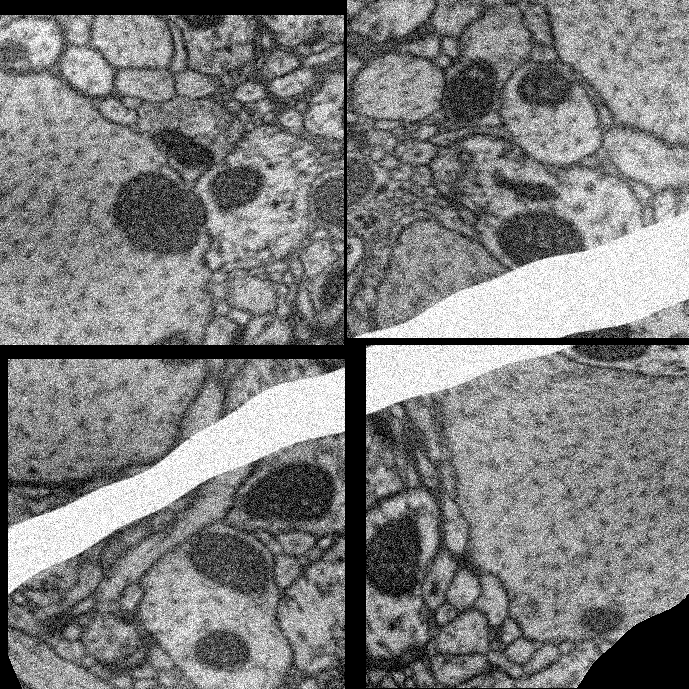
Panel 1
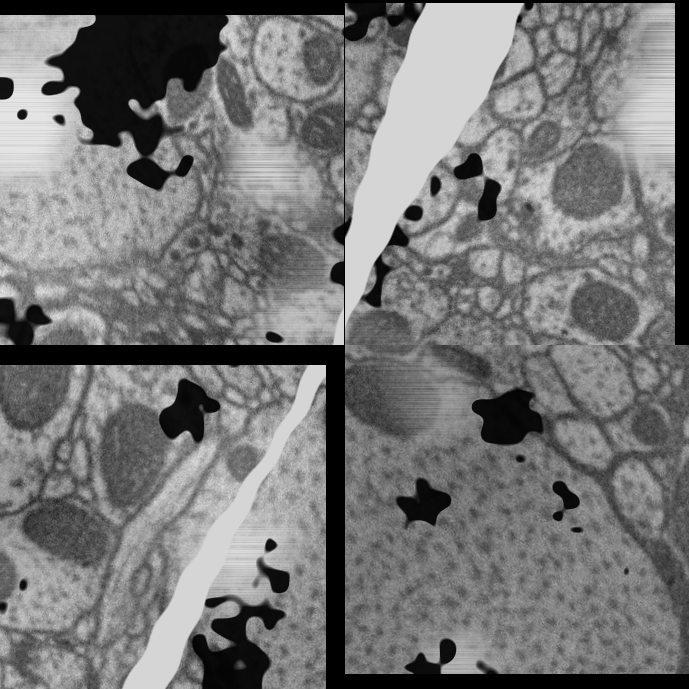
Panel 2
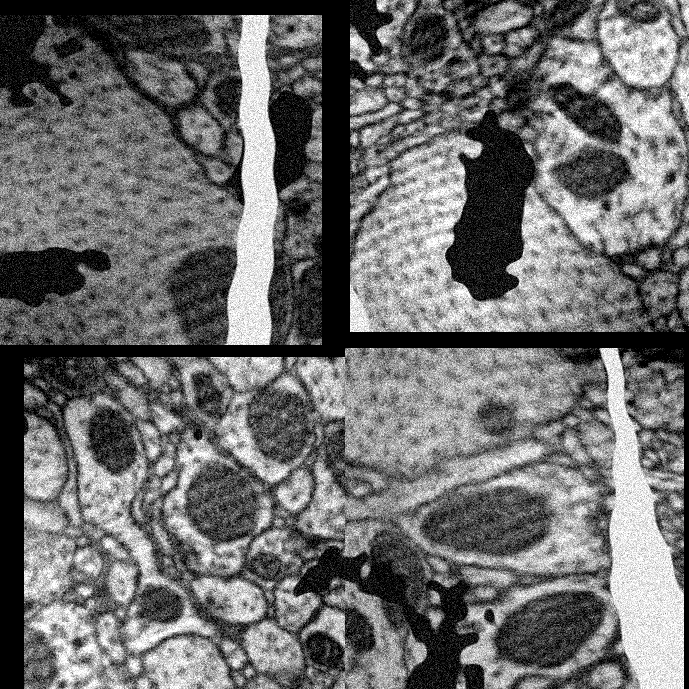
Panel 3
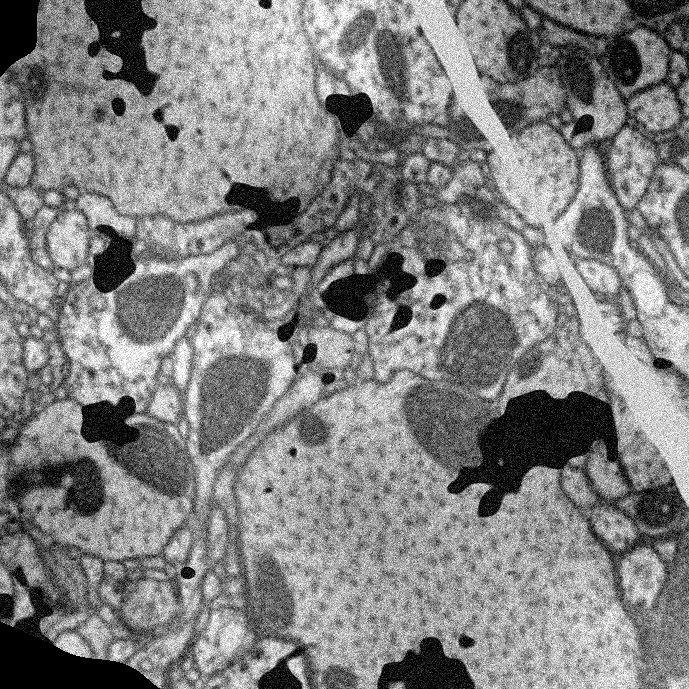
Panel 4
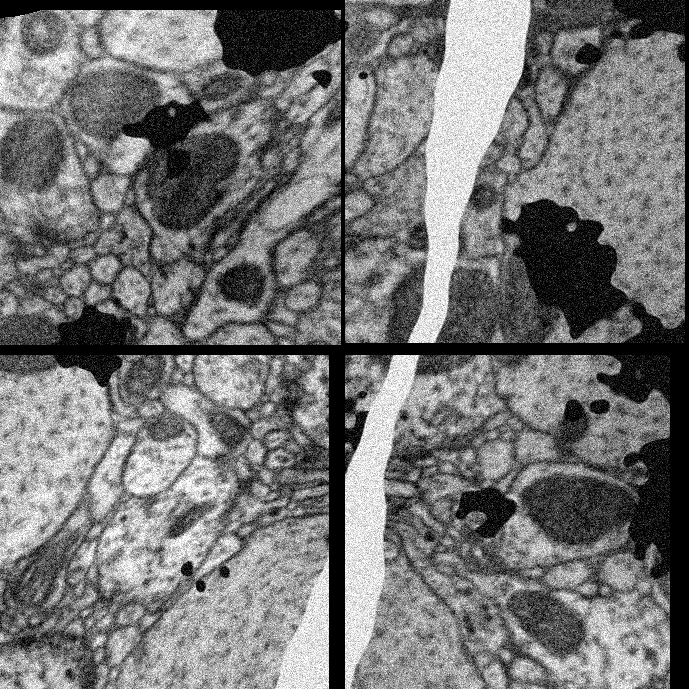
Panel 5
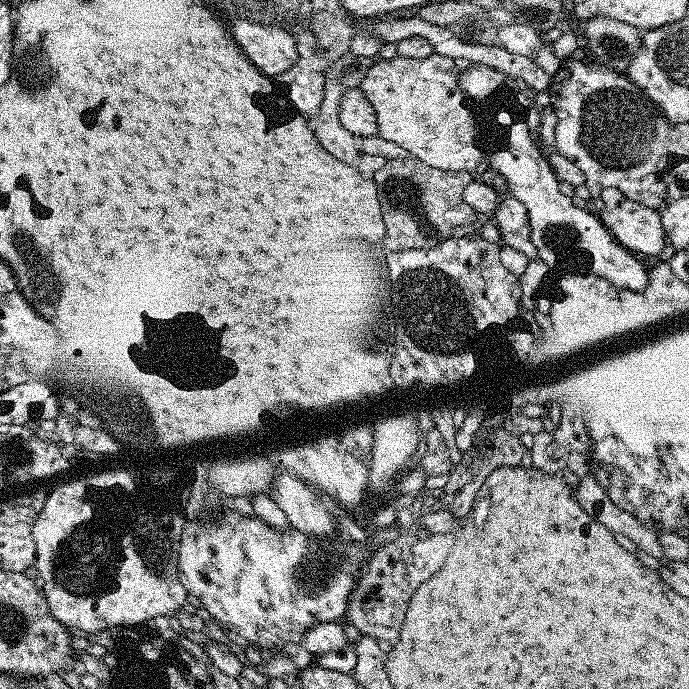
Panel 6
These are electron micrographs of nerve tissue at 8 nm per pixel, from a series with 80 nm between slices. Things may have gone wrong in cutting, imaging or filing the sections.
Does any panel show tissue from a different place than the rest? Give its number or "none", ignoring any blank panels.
none

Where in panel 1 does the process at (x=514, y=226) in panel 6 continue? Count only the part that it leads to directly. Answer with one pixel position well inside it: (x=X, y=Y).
(x=294, y=84)

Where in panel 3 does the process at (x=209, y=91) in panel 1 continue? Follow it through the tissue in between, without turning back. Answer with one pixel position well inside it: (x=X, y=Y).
(x=49, y=518)

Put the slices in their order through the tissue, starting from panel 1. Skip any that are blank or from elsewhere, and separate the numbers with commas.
1, 2, 3, 4, 5, 6

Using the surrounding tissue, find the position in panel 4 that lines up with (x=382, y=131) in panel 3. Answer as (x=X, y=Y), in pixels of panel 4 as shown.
(x=313, y=248)

